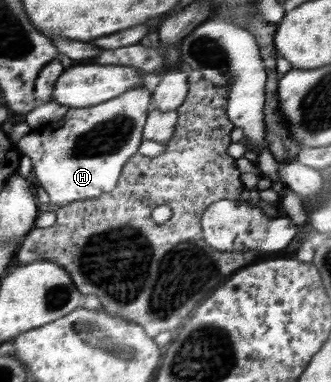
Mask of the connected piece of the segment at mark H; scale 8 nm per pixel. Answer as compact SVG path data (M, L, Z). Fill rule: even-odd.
M140 86L95 106L70 107L62 119L30 131L26 136L20 137L16 146L31 160L32 177L49 195L50 205L62 208L73 202L99 198L115 189L124 167L138 154L143 141L143 127L152 108L151 92L146 86Z

